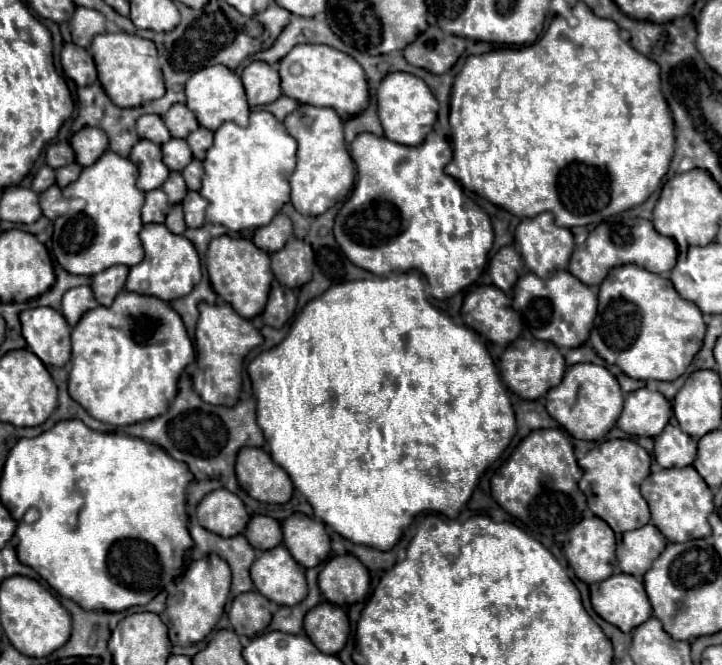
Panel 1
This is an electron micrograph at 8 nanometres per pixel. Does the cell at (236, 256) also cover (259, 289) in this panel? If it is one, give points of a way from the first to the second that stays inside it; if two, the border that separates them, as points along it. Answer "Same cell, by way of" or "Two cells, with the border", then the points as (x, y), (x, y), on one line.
Same cell, by way of (235, 274), (250, 291)

